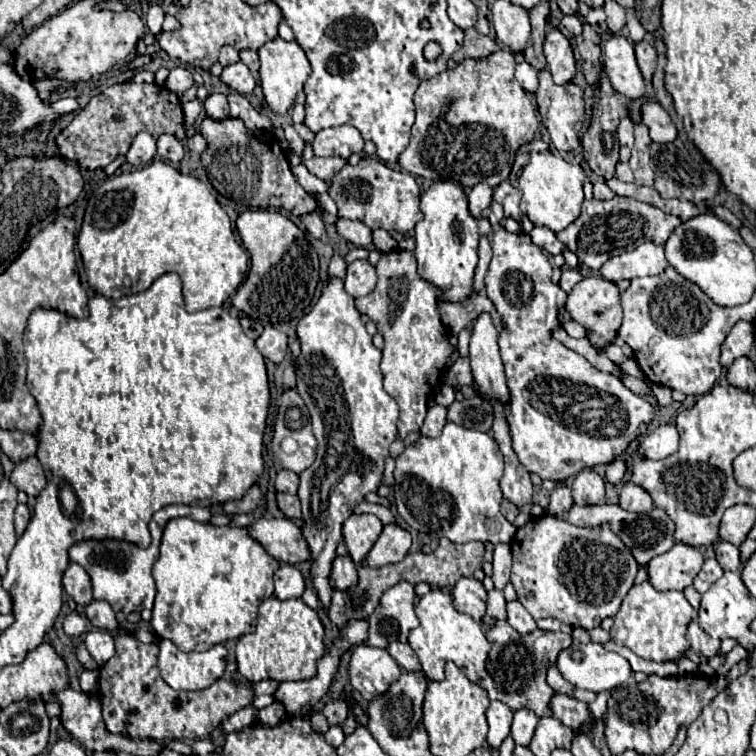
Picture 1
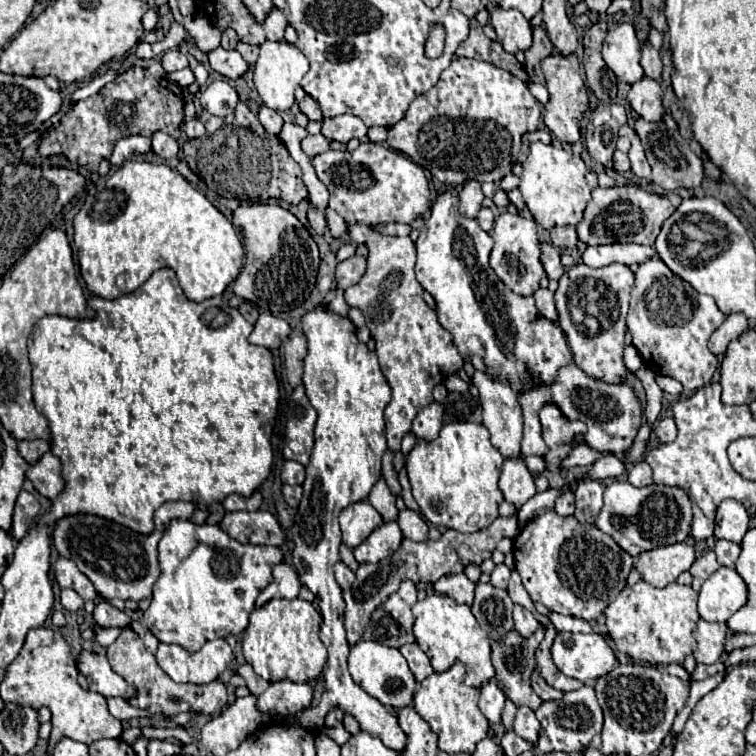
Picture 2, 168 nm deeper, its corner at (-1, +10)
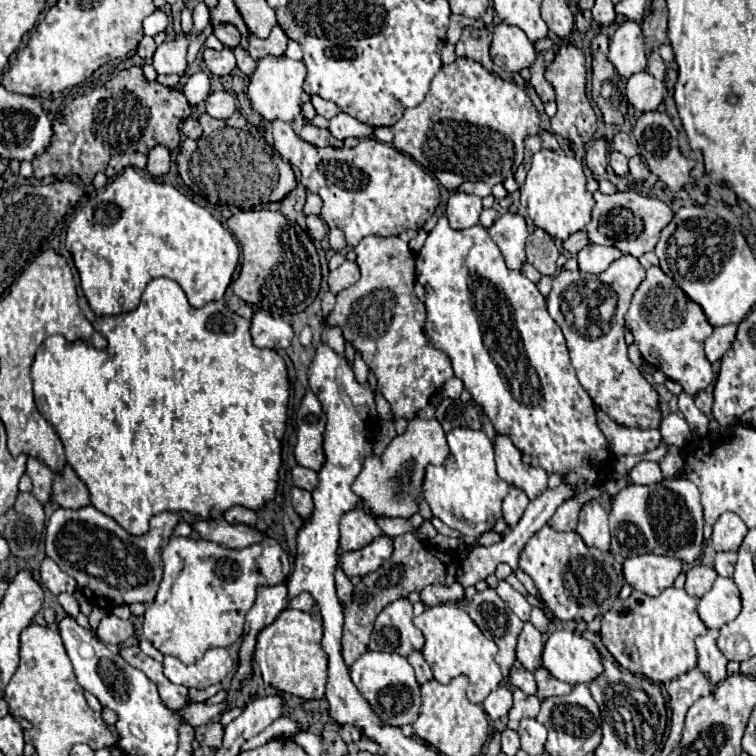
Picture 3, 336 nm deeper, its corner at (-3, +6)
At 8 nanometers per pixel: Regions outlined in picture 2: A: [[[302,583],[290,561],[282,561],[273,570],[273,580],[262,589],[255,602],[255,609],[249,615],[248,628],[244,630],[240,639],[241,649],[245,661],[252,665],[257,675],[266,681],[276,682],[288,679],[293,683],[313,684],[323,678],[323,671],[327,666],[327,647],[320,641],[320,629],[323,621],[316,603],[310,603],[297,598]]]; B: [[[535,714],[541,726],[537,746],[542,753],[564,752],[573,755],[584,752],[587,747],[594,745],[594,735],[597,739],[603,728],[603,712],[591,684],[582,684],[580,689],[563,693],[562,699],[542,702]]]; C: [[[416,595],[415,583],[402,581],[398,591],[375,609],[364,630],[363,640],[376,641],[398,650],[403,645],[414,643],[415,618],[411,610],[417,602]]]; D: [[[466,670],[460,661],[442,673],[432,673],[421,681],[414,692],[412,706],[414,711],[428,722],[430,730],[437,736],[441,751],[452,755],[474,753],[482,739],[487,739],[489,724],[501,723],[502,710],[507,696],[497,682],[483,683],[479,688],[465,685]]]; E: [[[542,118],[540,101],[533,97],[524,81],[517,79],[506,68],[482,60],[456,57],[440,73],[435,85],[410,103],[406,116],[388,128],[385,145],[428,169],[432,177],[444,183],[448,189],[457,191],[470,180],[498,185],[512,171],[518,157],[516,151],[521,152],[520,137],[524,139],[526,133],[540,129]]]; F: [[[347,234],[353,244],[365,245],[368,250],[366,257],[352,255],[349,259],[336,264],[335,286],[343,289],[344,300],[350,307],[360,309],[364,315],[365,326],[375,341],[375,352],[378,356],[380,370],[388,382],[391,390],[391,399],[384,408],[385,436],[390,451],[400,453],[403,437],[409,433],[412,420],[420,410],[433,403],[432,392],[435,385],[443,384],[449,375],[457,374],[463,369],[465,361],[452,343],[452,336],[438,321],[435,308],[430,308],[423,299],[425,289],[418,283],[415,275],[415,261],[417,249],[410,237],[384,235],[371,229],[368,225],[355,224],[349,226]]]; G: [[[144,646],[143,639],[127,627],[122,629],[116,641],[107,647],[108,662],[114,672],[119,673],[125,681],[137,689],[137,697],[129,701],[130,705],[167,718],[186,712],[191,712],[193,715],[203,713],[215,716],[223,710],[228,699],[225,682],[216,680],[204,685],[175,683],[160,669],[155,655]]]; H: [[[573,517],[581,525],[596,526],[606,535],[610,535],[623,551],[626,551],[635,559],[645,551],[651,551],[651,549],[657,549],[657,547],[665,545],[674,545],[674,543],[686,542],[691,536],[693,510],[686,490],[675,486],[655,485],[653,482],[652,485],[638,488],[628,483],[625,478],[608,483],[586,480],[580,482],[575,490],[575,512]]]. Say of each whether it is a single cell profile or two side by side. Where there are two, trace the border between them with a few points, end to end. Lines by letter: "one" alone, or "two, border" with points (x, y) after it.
A: two, border (297, 598), (271, 598), (255, 608)
B: one
C: one
D: two, border (479, 688), (477, 705), (489, 723)
E: one
F: two, border (366, 257), (365, 270), (357, 283), (343, 290)
G: one
H: two, border (606, 483), (602, 494), (602, 506), (595, 518), (595, 525)

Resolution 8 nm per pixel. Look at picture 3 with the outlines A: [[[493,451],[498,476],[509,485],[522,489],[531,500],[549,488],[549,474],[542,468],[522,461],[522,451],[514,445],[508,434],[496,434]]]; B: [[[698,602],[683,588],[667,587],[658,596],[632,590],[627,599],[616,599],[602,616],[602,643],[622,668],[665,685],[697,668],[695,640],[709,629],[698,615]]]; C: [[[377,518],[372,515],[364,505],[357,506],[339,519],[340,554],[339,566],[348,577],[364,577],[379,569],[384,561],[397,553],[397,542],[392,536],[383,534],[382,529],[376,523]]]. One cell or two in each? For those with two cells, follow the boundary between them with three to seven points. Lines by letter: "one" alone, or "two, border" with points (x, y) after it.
A: one
B: one
C: two, border (382, 533), (360, 548), (340, 552)

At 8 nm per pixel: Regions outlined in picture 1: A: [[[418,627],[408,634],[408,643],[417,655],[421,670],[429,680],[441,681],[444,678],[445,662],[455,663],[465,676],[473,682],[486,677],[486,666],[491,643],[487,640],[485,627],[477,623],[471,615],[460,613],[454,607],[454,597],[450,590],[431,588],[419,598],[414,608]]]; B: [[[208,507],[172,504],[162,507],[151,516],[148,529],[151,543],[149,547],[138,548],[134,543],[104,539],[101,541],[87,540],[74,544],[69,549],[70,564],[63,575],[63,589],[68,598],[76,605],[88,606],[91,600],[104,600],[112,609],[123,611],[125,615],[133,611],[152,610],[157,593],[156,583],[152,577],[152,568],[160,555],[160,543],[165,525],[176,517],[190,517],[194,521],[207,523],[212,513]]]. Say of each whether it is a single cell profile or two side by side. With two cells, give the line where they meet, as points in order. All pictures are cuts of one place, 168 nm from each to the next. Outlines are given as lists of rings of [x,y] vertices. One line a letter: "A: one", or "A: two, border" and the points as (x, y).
A: one
B: two, border (70, 562), (77, 562), (88, 574), (92, 586), (93, 599)

